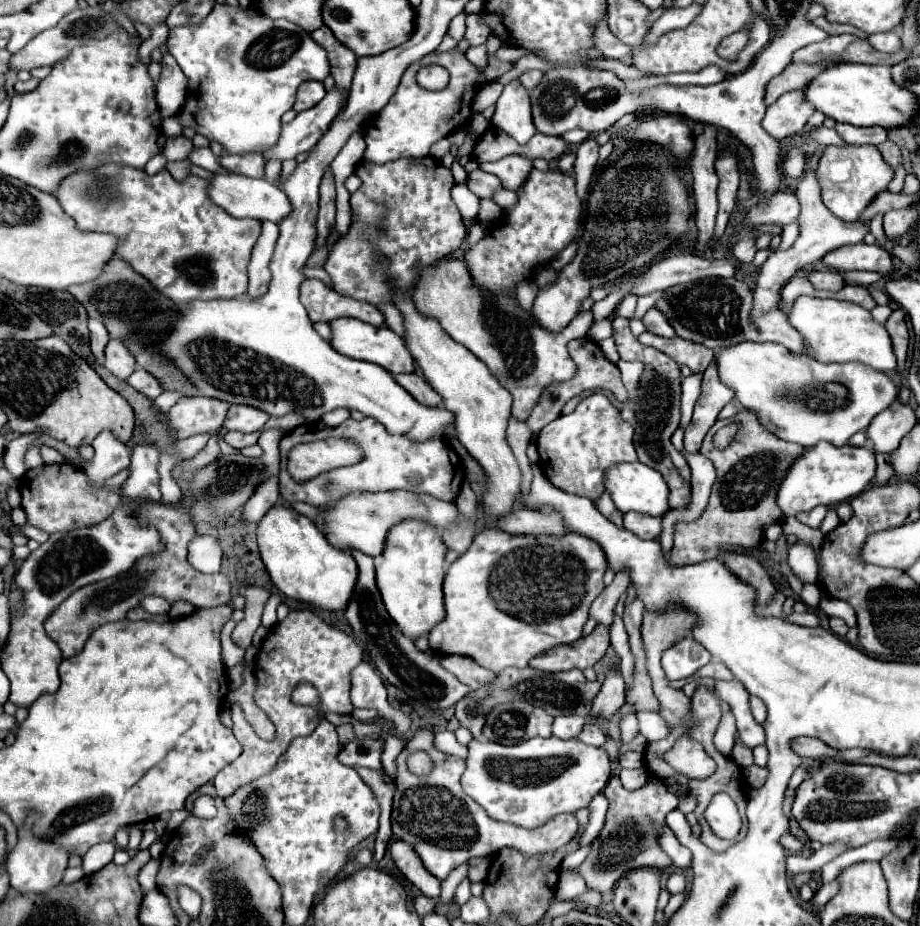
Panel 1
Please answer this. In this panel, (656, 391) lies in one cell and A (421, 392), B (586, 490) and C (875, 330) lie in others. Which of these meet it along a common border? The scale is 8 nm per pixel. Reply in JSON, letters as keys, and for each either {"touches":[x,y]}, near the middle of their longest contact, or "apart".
{"A":"apart","B":{"touches":[633,441]},"C":"apart"}

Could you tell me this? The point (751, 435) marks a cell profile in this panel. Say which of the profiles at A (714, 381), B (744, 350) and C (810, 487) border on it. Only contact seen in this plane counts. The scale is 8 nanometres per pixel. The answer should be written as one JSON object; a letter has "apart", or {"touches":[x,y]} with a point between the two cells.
{"A":{"touches":[706,434]},"B":{"touches":[772,431]},"C":{"touches":[781,483]}}

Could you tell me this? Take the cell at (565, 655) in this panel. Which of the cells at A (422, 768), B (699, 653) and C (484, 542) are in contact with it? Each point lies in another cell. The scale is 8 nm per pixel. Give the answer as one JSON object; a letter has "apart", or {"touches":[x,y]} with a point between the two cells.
{"A":"apart","B":"apart","C":{"touches":[553,648]}}

